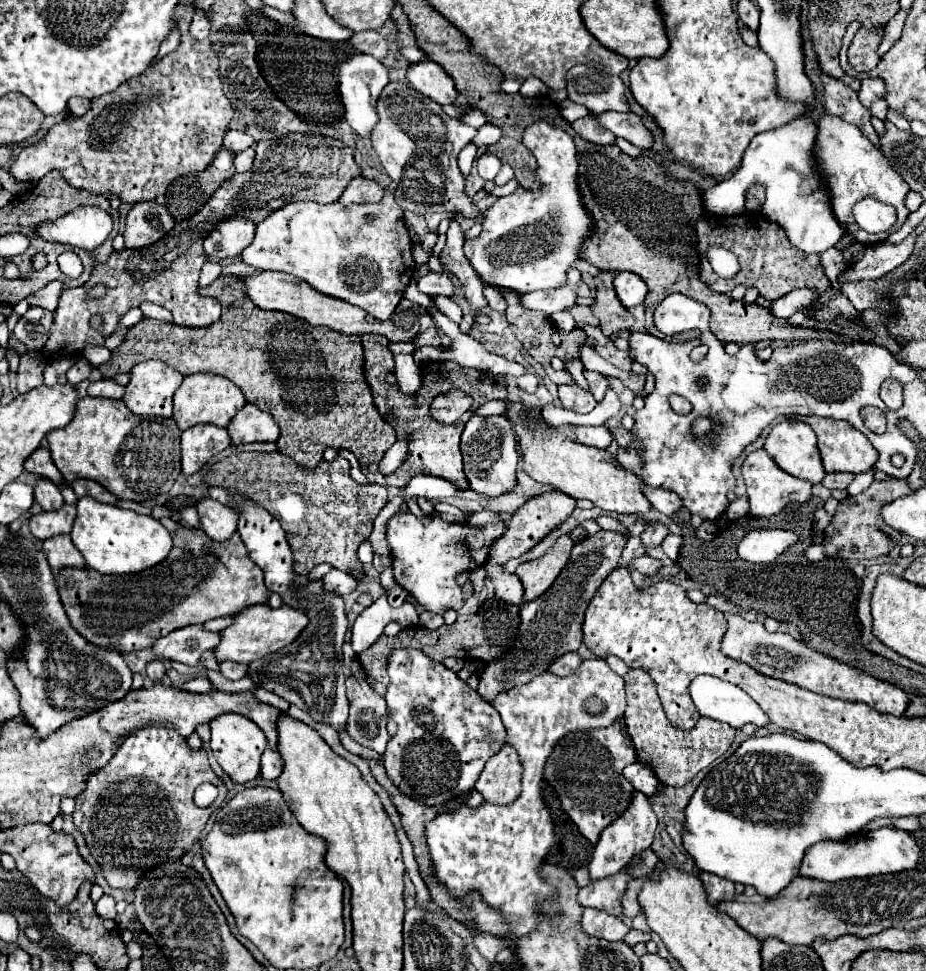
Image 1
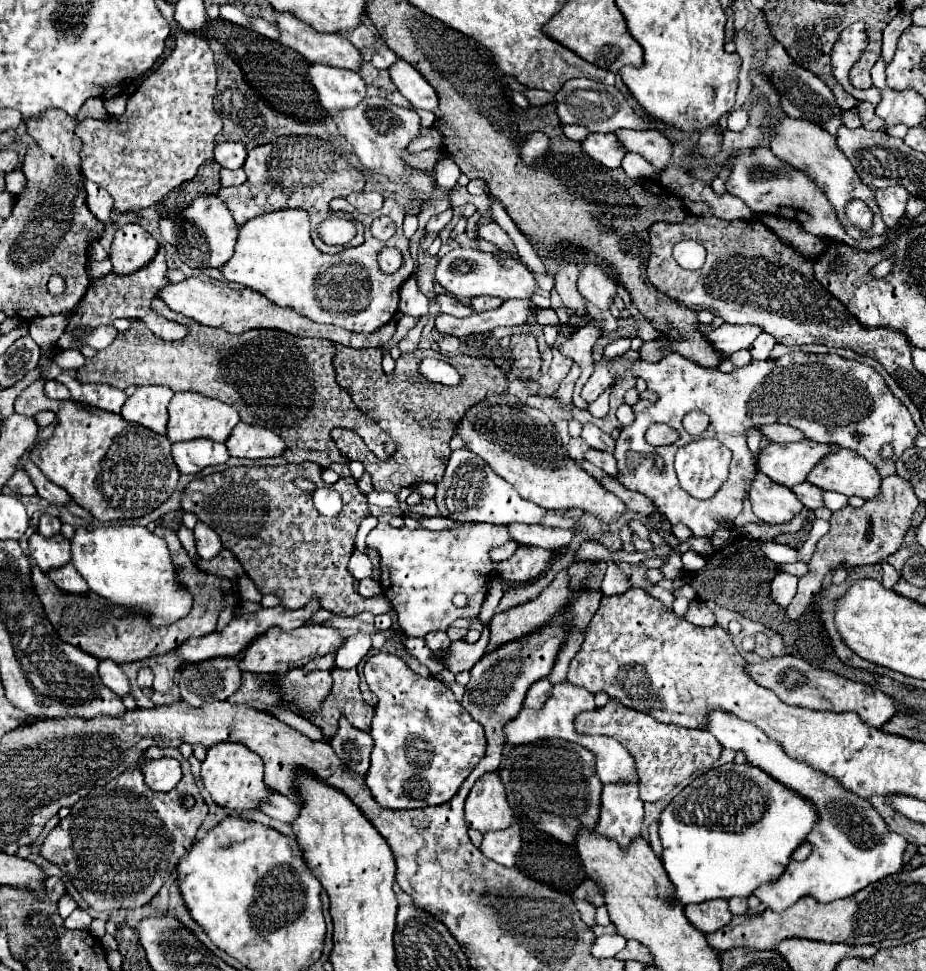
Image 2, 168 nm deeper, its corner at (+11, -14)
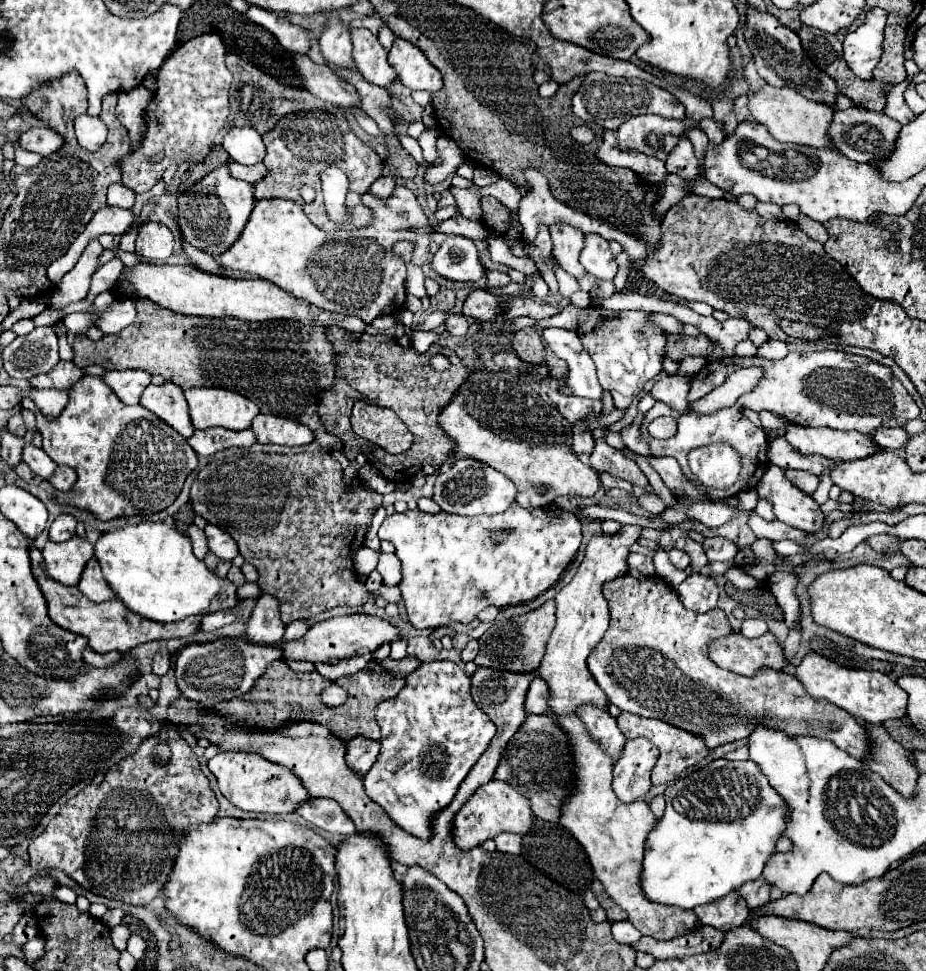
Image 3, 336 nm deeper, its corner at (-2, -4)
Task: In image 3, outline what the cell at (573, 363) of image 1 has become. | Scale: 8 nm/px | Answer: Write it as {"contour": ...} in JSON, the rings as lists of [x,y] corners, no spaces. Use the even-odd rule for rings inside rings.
{"contour":[[[539,225],[539,233],[535,237],[535,241],[529,245],[529,257],[535,261],[535,265],[543,271],[543,279],[549,285],[551,293],[557,293],[557,281],[555,281],[555,267],[549,259],[551,255],[551,237],[549,237],[549,229],[547,225]]]}

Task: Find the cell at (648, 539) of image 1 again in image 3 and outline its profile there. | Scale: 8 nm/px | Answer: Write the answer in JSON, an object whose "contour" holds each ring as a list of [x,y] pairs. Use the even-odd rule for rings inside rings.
{"contour":[[[645,491],[641,497],[639,497],[639,503],[647,509],[647,511],[651,511],[653,515],[659,515],[659,513],[663,513],[665,511],[665,503],[657,497],[657,493],[655,491]]]}

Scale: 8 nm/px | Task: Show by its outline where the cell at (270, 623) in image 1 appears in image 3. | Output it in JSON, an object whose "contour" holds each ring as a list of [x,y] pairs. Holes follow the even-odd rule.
{"contour":[[[345,615],[345,617],[333,617],[323,623],[313,625],[301,639],[283,643],[283,657],[293,661],[327,661],[327,663],[339,663],[343,659],[351,659],[355,655],[365,655],[377,651],[381,645],[391,645],[393,641],[399,641],[399,627],[391,625],[389,621],[373,615]]]}

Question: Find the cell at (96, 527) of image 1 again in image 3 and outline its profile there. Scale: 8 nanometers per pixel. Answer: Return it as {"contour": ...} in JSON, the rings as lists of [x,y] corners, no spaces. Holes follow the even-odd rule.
{"contour":[[[165,523],[125,525],[103,533],[95,543],[95,557],[117,597],[131,611],[153,621],[181,621],[189,615],[227,611],[239,603],[235,583],[209,571],[207,565],[193,555],[189,537]]]}

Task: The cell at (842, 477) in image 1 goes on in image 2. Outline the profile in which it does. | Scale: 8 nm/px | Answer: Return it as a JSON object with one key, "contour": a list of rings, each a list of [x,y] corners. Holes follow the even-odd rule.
{"contour":[[[802,483],[798,487],[792,487],[792,491],[798,495],[798,499],[804,503],[804,507],[808,509],[818,509],[824,505],[824,489],[820,489],[818,485],[812,485],[812,483]]]}

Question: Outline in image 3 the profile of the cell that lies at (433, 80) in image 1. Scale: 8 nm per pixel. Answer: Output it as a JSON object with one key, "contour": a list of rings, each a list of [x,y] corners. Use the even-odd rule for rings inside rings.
{"contour":[[[395,39],[389,51],[389,63],[395,67],[401,83],[409,89],[439,91],[443,87],[441,73],[429,63],[429,59],[409,41]]]}

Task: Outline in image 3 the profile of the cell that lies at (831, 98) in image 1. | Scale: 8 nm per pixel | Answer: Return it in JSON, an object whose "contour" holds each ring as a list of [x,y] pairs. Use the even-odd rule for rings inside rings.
{"contour":[[[747,5],[745,9],[745,41],[753,53],[753,61],[755,67],[759,71],[759,75],[773,87],[791,87],[797,89],[803,97],[811,99],[811,101],[819,101],[825,103],[829,107],[835,105],[835,97],[837,97],[837,87],[835,81],[825,75],[823,71],[819,71],[811,59],[807,59],[805,49],[801,47],[799,37],[783,27],[771,13],[767,11],[757,11],[753,5]]]}

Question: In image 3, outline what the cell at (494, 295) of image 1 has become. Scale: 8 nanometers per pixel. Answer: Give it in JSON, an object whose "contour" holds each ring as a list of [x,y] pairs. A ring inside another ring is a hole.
{"contour":[[[489,271],[489,273],[487,273],[487,285],[505,287],[509,281],[511,281],[511,279],[509,279],[507,273],[501,273],[501,271]]]}

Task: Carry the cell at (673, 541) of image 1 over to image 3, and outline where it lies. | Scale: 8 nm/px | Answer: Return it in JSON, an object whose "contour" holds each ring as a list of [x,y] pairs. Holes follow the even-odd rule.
{"contour":[[[627,525],[615,535],[593,535],[587,543],[585,557],[577,569],[577,575],[569,585],[565,585],[555,595],[557,607],[557,623],[547,641],[547,649],[543,661],[537,669],[539,677],[545,679],[549,687],[547,711],[557,717],[557,725],[563,729],[571,743],[571,763],[575,787],[567,795],[561,805],[559,825],[565,827],[585,849],[589,863],[593,867],[595,877],[603,883],[609,897],[629,915],[629,921],[649,937],[657,941],[669,941],[679,935],[685,935],[691,927],[697,925],[697,915],[689,909],[669,907],[669,905],[651,905],[641,889],[639,889],[639,873],[643,861],[643,849],[647,841],[647,833],[655,823],[655,815],[651,813],[645,801],[621,803],[611,787],[613,781],[613,761],[611,755],[591,737],[587,727],[577,715],[577,709],[583,705],[595,705],[599,709],[607,709],[607,697],[593,679],[587,657],[601,641],[609,627],[609,609],[603,597],[601,585],[619,575],[625,575],[627,565],[627,549],[639,539],[641,527]]]}

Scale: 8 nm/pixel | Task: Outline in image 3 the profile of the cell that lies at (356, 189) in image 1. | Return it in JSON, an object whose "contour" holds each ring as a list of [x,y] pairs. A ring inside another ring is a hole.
{"contour":[[[383,175],[383,177],[379,177],[379,179],[371,185],[369,193],[375,193],[375,197],[387,197],[387,195],[393,193],[395,185],[397,185],[397,181],[395,181],[391,175]]]}

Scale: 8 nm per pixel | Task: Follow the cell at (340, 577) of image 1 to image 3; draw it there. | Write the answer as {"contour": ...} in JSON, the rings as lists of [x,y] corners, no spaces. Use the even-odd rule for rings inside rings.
{"contour":[[[261,595],[251,619],[247,621],[247,639],[253,643],[275,645],[281,641],[285,633],[285,625],[279,617],[279,605],[275,597]]]}

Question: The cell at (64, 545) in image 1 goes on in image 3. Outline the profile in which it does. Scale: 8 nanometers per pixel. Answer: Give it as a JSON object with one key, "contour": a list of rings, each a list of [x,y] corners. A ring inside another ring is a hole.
{"contour":[[[91,559],[87,563],[87,569],[83,571],[83,577],[81,577],[77,587],[85,597],[89,597],[91,601],[97,601],[97,603],[107,601],[107,599],[115,599],[115,593],[107,585],[107,581],[105,581],[105,577],[103,577],[103,573],[99,569],[97,559]]]}

